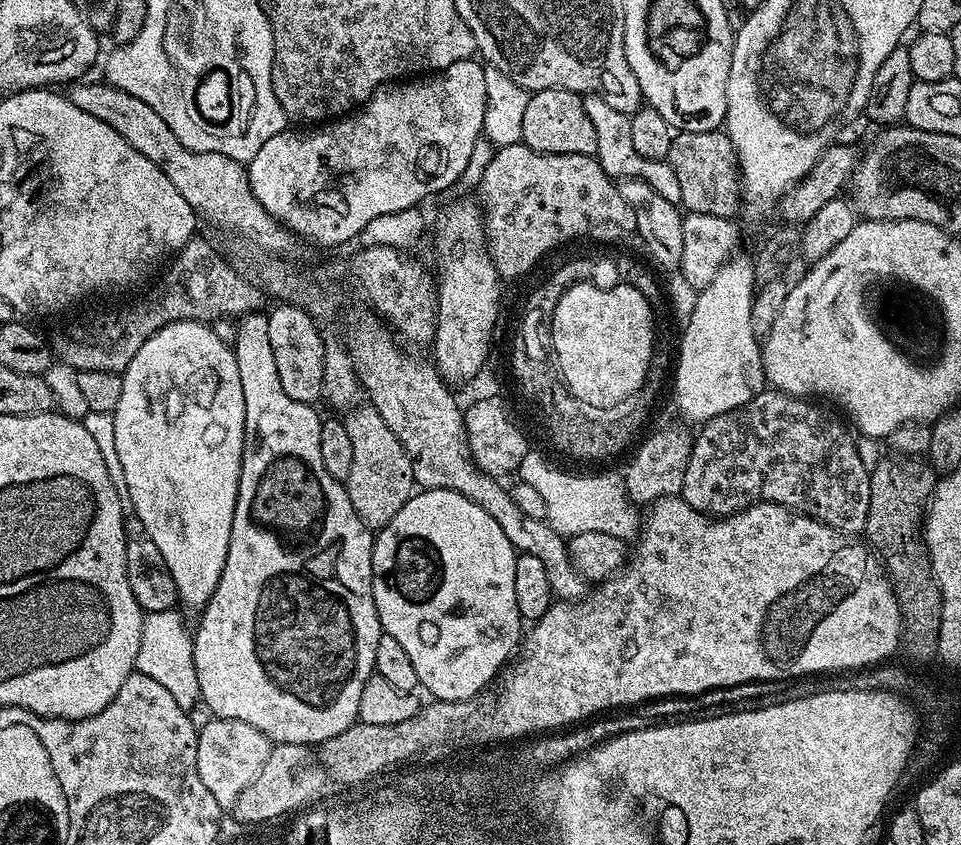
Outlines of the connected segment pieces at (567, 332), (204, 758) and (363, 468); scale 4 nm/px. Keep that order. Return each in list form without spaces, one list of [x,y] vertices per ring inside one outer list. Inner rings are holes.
[[[621,282],[610,290],[598,290],[596,285],[588,283],[572,285],[562,294],[557,309],[554,310],[552,344],[555,355],[558,357],[558,373],[561,381],[572,392],[574,398],[578,401],[582,398],[592,400],[592,404],[612,405],[612,400],[620,400],[620,396],[627,398],[628,392],[632,392],[632,388],[636,388],[636,384],[640,384],[640,376],[644,376],[644,364],[648,364],[648,308],[644,308],[644,299],[636,296],[636,291],[632,289],[632,286],[624,285]]]
[[[208,718],[208,721],[198,728],[196,738],[198,748],[198,778],[210,794],[214,794],[214,802],[218,802],[221,809],[231,809],[232,804],[258,778],[262,766],[266,766],[266,758],[272,753],[274,744],[266,734],[254,730],[246,722],[237,720],[222,720],[219,718]]]
[[[364,402],[351,409],[343,421],[354,450],[354,463],[350,465],[346,481],[348,497],[366,527],[373,530],[385,528],[390,518],[394,518],[394,514],[398,514],[414,494],[410,458],[406,450],[402,450],[402,442],[394,438],[394,430],[382,422],[382,414],[378,414],[371,404]]]

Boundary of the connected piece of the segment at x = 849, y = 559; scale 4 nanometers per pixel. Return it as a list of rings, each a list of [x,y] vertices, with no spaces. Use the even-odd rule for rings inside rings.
[[[667,496],[655,500],[645,512],[648,513],[643,513],[640,535],[634,544],[636,553],[633,556],[631,553],[630,562],[609,580],[595,585],[583,598],[575,602],[552,603],[550,610],[529,627],[532,629],[523,633],[518,655],[510,664],[512,672],[503,673],[504,685],[496,696],[496,705],[484,720],[485,741],[516,742],[533,734],[548,734],[579,725],[597,714],[607,713],[607,708],[628,710],[661,698],[687,698],[699,692],[712,692],[715,688],[752,684],[755,680],[788,680],[791,676],[808,676],[811,672],[844,674],[849,670],[863,670],[887,661],[891,657],[888,655],[901,647],[900,607],[877,553],[863,539],[849,538],[829,524],[781,504],[751,504],[734,516],[709,518],[704,512],[694,510],[694,506],[680,496]]]

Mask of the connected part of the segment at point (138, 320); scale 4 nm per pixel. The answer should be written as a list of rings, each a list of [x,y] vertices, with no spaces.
[[[193,238],[182,246],[180,251],[171,257],[168,269],[163,269],[162,275],[151,285],[152,289],[141,300],[133,302],[129,308],[120,308],[109,314],[105,320],[96,320],[93,324],[80,324],[77,328],[64,328],[50,336],[50,347],[55,359],[61,364],[68,364],[77,372],[86,370],[106,370],[107,372],[123,373],[126,366],[130,366],[130,358],[138,354],[142,342],[149,340],[155,332],[162,330],[168,324],[179,320],[198,320],[211,322],[225,318],[239,318],[247,316],[249,312],[259,312],[265,306],[265,293],[259,284],[248,280],[211,244],[208,240]]]

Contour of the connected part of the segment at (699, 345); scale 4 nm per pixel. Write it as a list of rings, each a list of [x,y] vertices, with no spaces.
[[[743,254],[733,256],[710,286],[699,289],[700,297],[691,305],[691,323],[685,334],[685,363],[678,376],[678,406],[683,406],[688,416],[709,416],[712,420],[765,391],[762,344],[750,326],[750,310],[757,289],[755,266]]]

